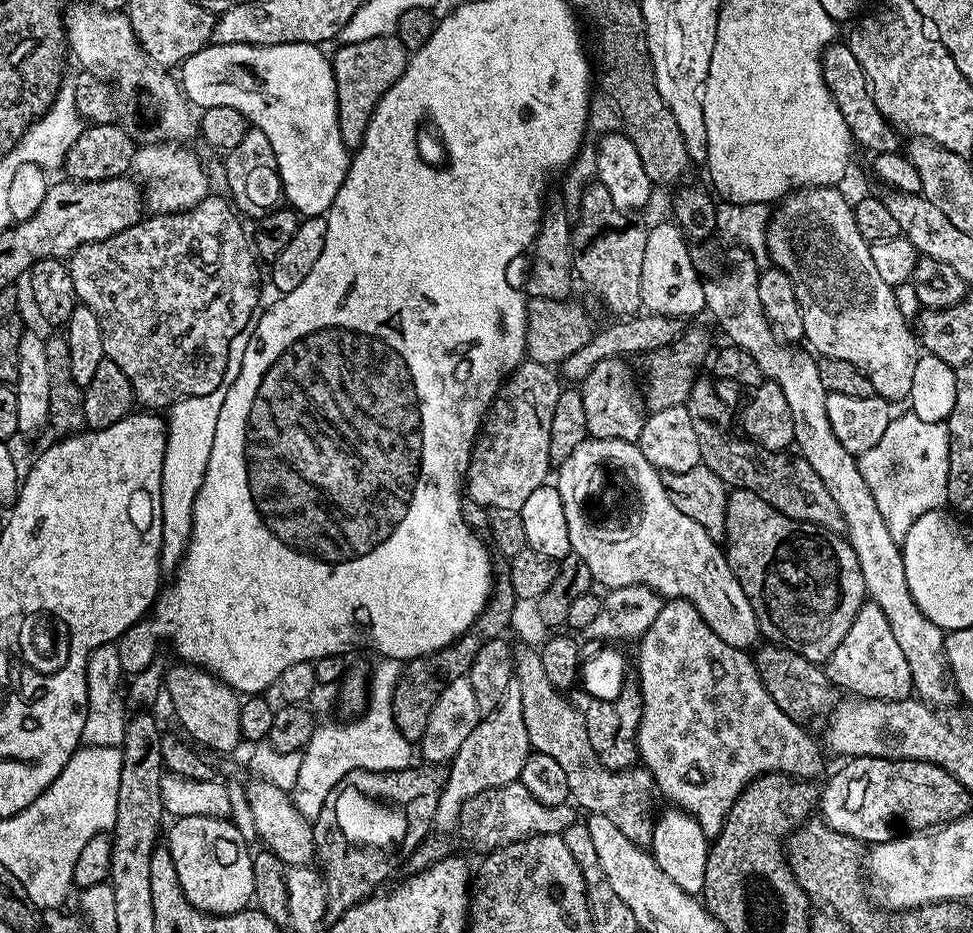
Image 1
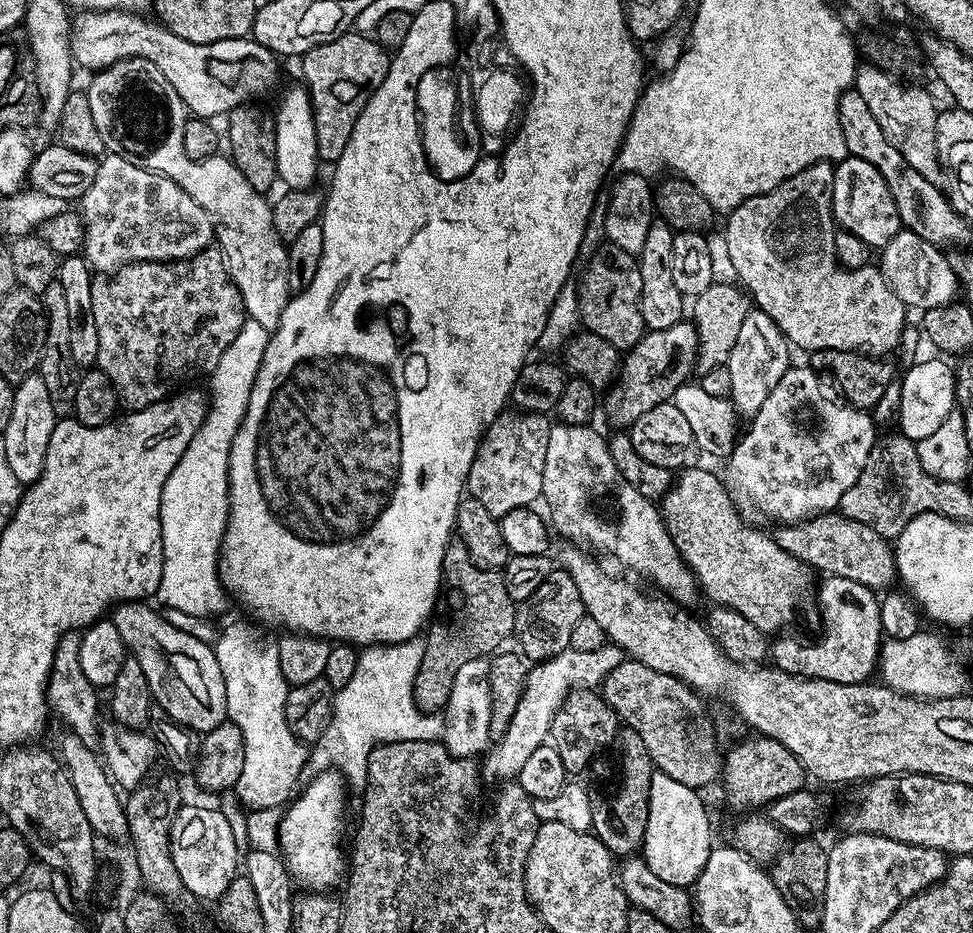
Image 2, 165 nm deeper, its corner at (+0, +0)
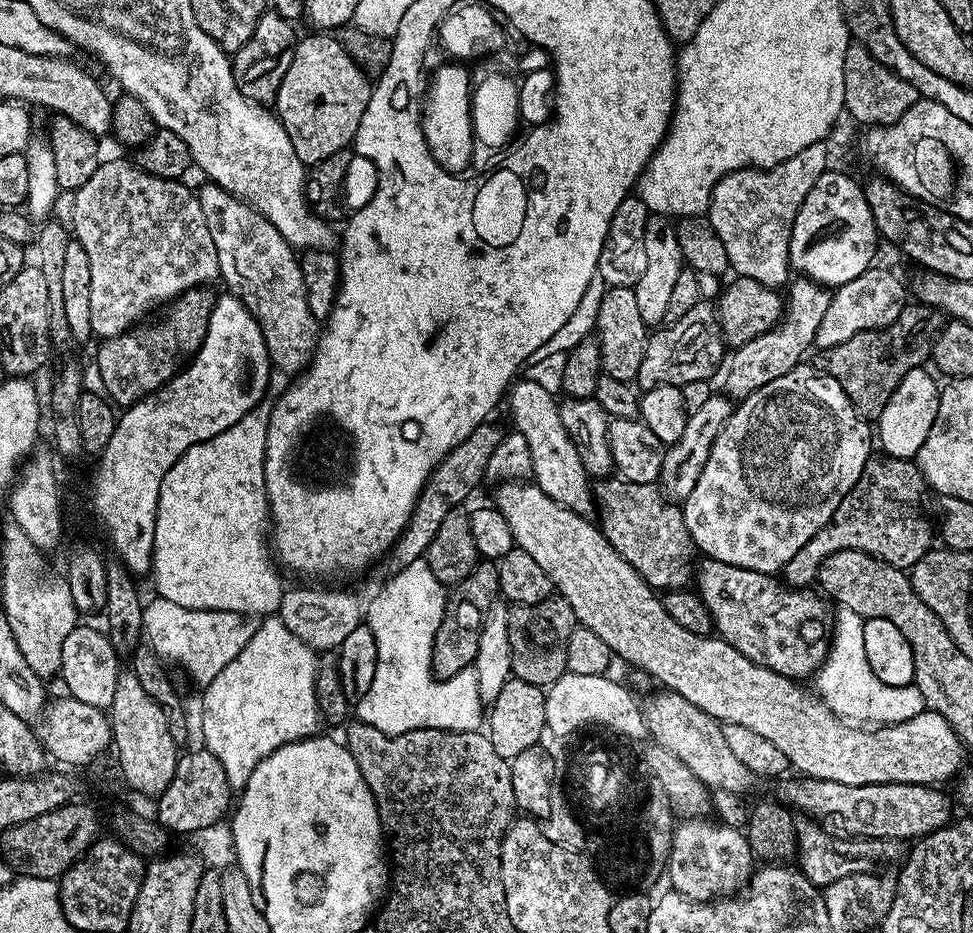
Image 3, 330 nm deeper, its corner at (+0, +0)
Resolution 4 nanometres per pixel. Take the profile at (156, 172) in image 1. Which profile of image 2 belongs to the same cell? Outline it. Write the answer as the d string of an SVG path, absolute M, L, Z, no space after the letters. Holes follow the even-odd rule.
M115 154L105 155L99 161L94 182L90 182L90 190L86 190L86 194L80 197L78 201L78 212L82 217L83 255L86 257L89 265L100 274L111 274L116 269L122 267L123 264L135 264L137 260L162 260L165 262L169 260L185 260L191 256L197 256L202 249L209 247L214 240L214 221L211 214L202 206L198 206L198 202L194 202L194 198L190 198L190 194L186 194L186 190L182 190L182 186L178 186L173 180L166 178L162 174L151 172L142 166L134 166L134 162L126 162L126 158Z

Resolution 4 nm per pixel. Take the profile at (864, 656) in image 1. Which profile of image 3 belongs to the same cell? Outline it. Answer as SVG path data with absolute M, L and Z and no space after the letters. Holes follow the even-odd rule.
M704 558L701 561L694 572L694 584L702 602L706 602L710 610L719 639L727 640L730 646L734 646L734 650L746 654L750 662L789 678L808 675L811 677L819 669L830 647L830 604L823 595L815 591L808 592L812 590L791 587L767 572L746 570L742 566L730 566L726 562L718 562L711 558Z

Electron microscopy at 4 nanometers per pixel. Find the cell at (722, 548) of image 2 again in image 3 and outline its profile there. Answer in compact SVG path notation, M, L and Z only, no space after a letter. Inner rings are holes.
M604 478L595 485L594 500L598 505L598 516L600 512L600 520L598 519L599 527L602 529L604 537L610 542L610 546L614 546L614 550L618 550L620 556L626 558L626 562L630 562L630 566L634 566L634 570L638 570L640 577L646 581L653 590L671 590L674 588L685 587L693 579L694 576L694 560L692 564L692 552L694 553L694 545L690 530L686 528L684 521L684 513L675 503L666 502L666 497L656 484L629 484L623 478Z

